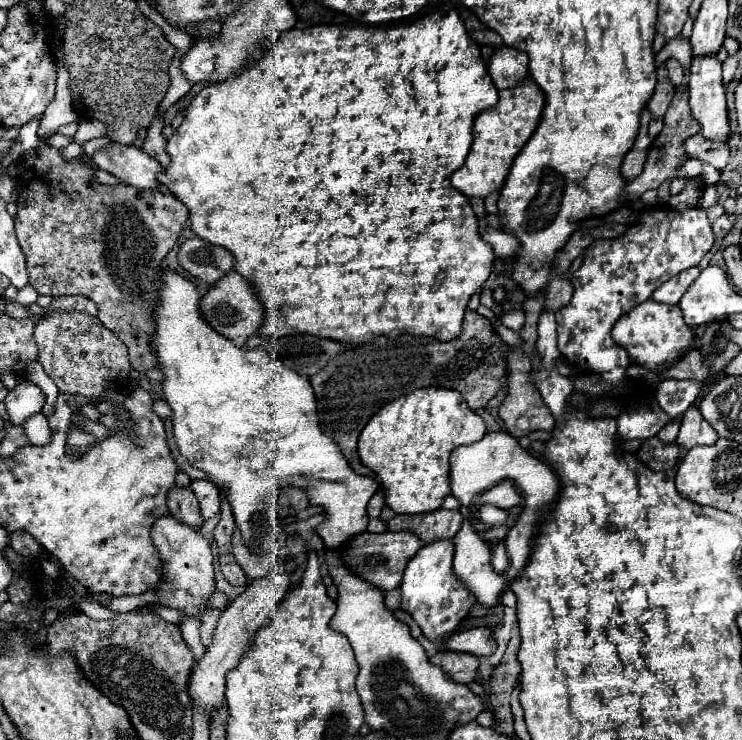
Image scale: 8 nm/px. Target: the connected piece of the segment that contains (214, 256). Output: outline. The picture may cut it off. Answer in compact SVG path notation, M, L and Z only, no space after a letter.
M200 237L186 239L178 251L178 263L192 277L212 285L234 267L234 257L222 247L206 247Z

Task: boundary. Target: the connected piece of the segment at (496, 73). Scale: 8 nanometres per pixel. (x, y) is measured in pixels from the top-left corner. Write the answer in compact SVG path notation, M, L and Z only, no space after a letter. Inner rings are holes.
M506 45L496 47L488 61L488 73L500 91L510 89L528 77L528 55Z

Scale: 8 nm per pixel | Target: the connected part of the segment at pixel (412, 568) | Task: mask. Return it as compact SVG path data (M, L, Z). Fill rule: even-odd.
M442 539L442 541L434 541L434 543L426 545L424 549L420 549L412 557L410 565L406 565L406 573L404 573L402 585L400 585L400 591L402 591L402 609L408 611L414 617L414 621L420 625L420 629L422 629L422 633L424 633L424 637L428 641L436 643L436 641L442 639L442 649L438 649L438 651L446 649L448 637L454 635L454 631L458 629L462 619L478 603L476 597L470 593L470 589L462 581L458 581L458 577L456 577L456 573L452 569L452 557L454 557L454 543L452 543L452 539Z

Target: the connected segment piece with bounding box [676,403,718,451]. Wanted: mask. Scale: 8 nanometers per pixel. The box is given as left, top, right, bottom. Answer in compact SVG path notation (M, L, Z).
M690 405L690 409L682 417L680 433L676 437L678 445L682 445L684 451L696 447L696 445L714 445L718 435L714 433L712 425L704 421L704 417L698 413L698 405Z

